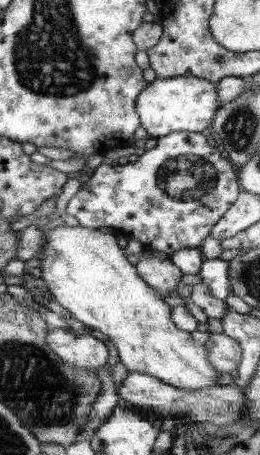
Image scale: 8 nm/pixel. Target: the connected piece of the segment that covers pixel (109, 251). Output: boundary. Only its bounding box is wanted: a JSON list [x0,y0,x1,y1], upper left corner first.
[32,214,218,391]

